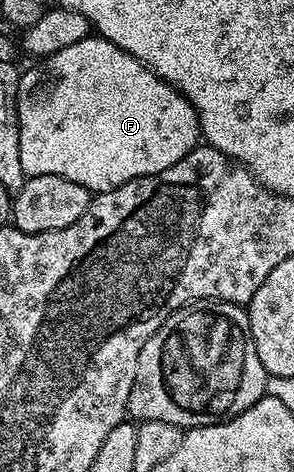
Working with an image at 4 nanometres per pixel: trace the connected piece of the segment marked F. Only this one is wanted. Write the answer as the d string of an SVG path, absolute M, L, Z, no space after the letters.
M89 36L78 40L78 44L70 44L70 48L62 48L32 65L36 66L30 67L25 74L21 73L16 84L16 122L20 126L20 159L22 172L29 178L62 176L66 180L74 180L74 184L82 184L91 190L93 195L105 194L130 180L157 174L178 164L178 160L185 158L191 150L195 150L201 141L200 115L188 103L186 96L179 94L170 83L162 81L149 66L143 66L138 59L130 56L120 46L115 46L110 40Z

